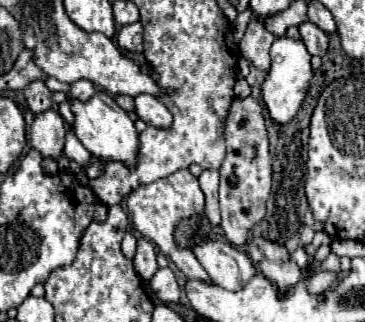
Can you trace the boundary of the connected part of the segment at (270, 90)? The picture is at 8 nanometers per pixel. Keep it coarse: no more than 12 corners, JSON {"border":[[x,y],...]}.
{"border":[[303,40],[271,46],[263,102],[277,124],[289,122],[313,78]]}

